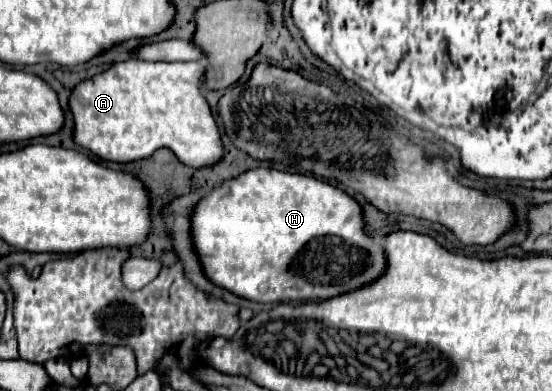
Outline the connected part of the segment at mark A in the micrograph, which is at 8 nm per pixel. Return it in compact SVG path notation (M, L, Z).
M124 61L82 81L70 95L74 113L74 141L112 163L150 157L156 149L170 149L180 163L202 169L222 161L220 129L204 97L204 63Z

